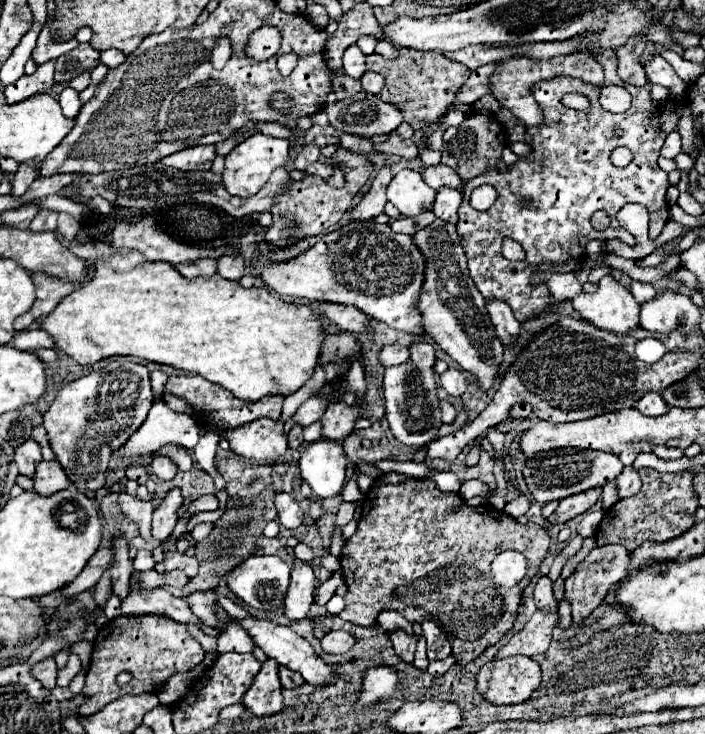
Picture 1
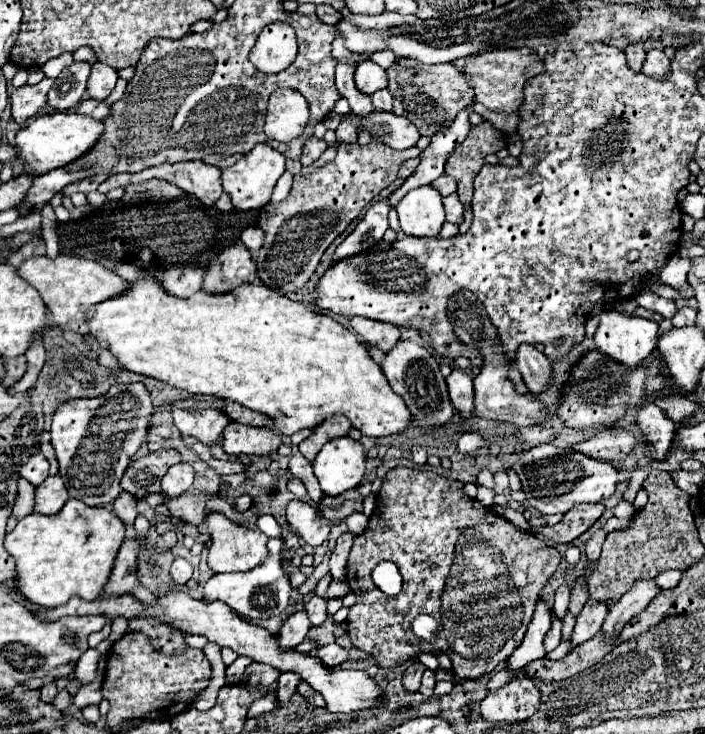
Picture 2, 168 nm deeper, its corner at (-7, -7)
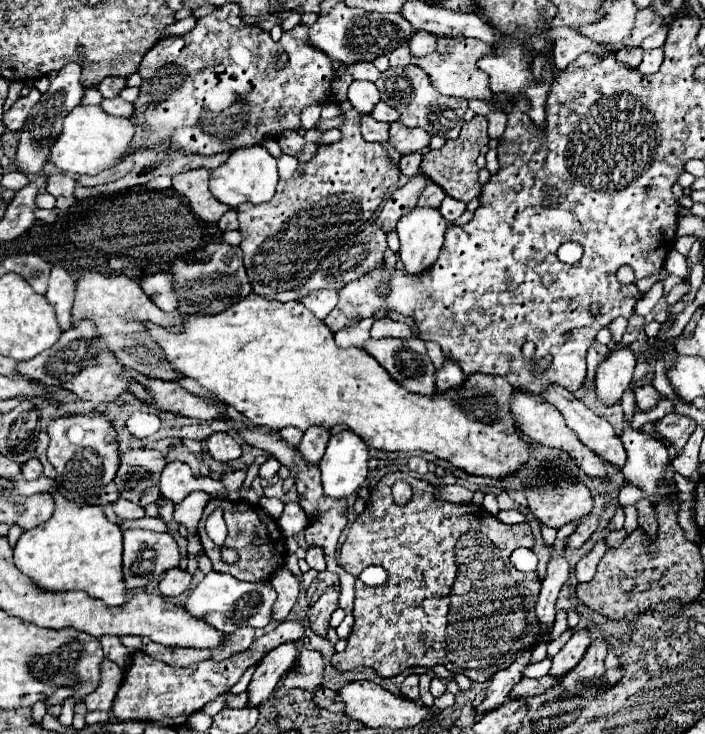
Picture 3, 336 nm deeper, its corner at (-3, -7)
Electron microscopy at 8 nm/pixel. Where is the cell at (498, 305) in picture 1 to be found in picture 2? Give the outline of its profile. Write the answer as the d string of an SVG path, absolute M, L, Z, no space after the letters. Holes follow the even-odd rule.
M524 343L524 347L520 347L514 365L522 373L530 393L542 393L550 387L552 363L546 359L544 353L536 351L532 345Z

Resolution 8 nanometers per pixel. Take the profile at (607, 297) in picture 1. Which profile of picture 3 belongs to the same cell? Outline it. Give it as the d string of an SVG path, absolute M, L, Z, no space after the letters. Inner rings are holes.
M616 345L608 351L604 361L600 361L596 369L596 395L604 405L618 403L624 389L632 381L632 373L636 367L634 351L624 345Z

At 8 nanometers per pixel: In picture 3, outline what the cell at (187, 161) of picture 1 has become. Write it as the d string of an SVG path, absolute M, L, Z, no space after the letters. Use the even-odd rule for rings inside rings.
M190 169L186 173L174 175L172 187L190 201L192 209L204 221L216 223L222 217L222 213L228 211L228 207L212 197L212 193L208 189L208 179L210 179L208 169Z

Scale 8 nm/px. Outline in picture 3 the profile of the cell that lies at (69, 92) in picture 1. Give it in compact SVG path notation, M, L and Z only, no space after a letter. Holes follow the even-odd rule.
M114 97L114 99L106 99L100 103L102 109L106 113L110 113L112 116L130 118L134 112L134 107L132 103L127 101L122 101L120 97Z

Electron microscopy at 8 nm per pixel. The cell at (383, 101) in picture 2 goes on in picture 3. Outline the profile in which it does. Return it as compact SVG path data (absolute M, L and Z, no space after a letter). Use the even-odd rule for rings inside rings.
M380 101L374 109L372 109L372 117L378 119L378 121L386 121L386 123L394 123L398 121L398 111L392 109L388 103Z

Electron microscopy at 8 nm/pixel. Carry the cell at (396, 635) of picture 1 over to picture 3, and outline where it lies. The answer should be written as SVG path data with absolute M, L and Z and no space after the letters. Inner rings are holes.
M408 675L400 687L402 695L408 699L418 699L418 675Z

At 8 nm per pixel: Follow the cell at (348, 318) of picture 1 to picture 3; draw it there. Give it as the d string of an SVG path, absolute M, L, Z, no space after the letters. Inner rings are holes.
M382 317L376 319L370 331L372 339L384 339L384 337L400 337L400 339L408 339L412 335L412 329L406 323L394 321L390 317Z

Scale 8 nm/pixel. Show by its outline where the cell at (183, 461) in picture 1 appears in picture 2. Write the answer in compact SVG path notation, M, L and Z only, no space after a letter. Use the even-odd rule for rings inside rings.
M158 449L146 457L132 461L120 485L136 499L146 499L148 495L160 491L162 477L176 463L180 463L180 453L176 449Z

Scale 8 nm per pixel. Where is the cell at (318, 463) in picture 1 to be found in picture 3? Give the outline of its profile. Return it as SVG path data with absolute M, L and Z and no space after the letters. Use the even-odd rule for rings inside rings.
M352 431L336 433L330 437L318 467L324 493L330 497L348 497L368 475L368 447Z

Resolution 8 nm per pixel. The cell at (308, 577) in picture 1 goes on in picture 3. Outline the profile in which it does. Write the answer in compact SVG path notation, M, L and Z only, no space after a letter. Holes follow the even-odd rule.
M282 643L280 647L276 647L276 651L268 651L268 655L258 663L252 681L248 685L250 695L248 705L258 707L262 701L270 699L280 679L290 671L296 655L298 655L296 643Z

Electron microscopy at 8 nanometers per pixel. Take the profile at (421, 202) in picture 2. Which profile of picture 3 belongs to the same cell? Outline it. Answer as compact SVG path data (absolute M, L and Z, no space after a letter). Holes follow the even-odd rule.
M416 205L400 219L396 227L400 237L400 259L408 273L420 273L438 259L446 227L446 219L434 207Z

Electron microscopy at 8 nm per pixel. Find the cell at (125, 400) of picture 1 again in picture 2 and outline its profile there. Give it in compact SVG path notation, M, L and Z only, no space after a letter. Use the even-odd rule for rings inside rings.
M130 383L112 387L110 393L96 399L76 399L58 407L52 419L52 447L60 463L60 477L72 499L86 503L88 507L104 507L122 493L120 477L124 475L134 453L148 435L148 419L152 415L152 399L142 383Z

